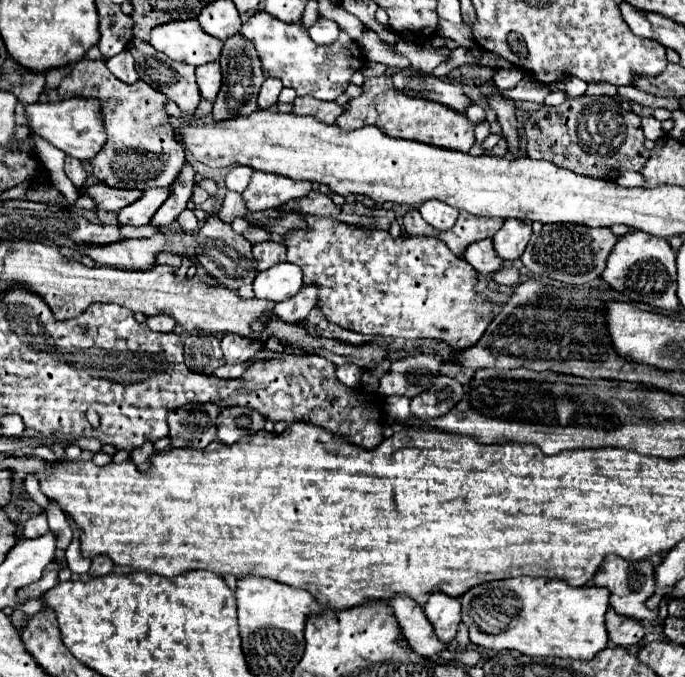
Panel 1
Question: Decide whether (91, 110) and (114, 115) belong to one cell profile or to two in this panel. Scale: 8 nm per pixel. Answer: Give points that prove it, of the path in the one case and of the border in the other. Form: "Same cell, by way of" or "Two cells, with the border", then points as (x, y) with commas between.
Two cells, with the border (62, 99), (73, 99), (74, 97), (82, 96), (83, 98), (94, 98), (101, 101), (106, 144), (101, 152), (86, 163)

